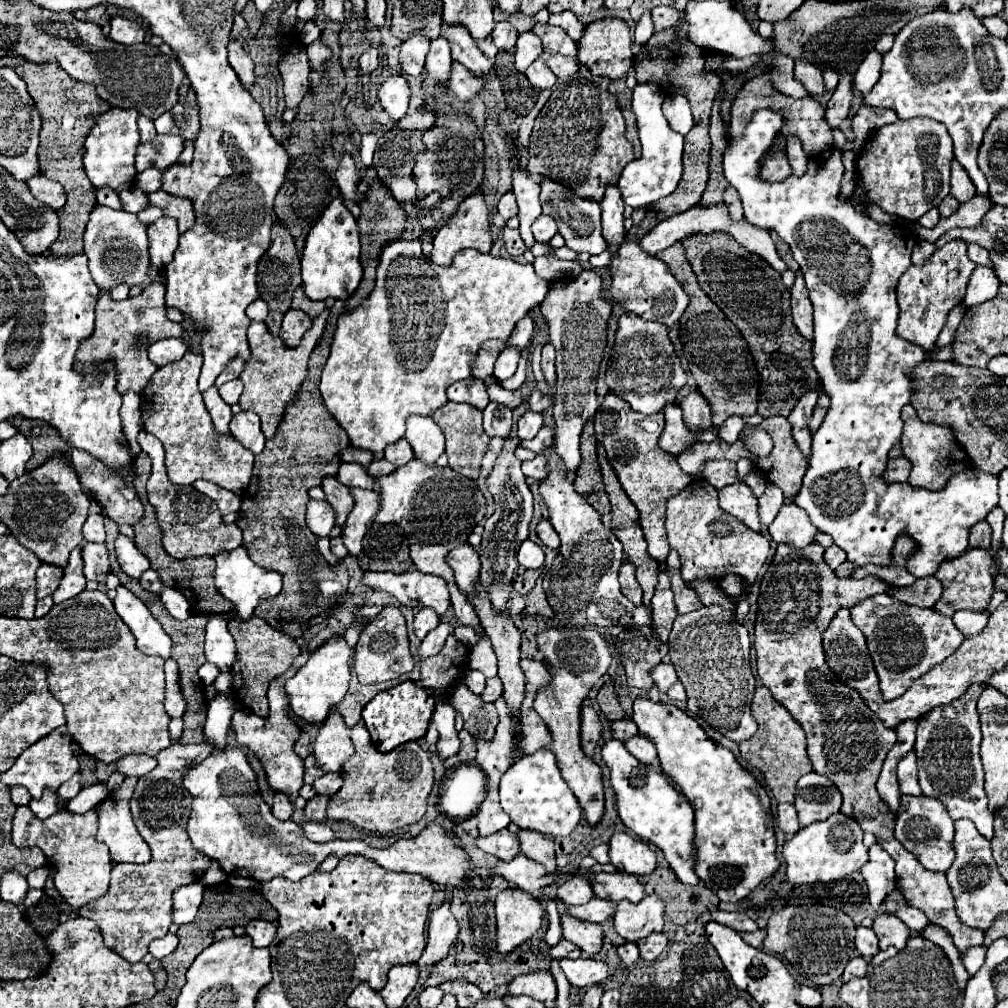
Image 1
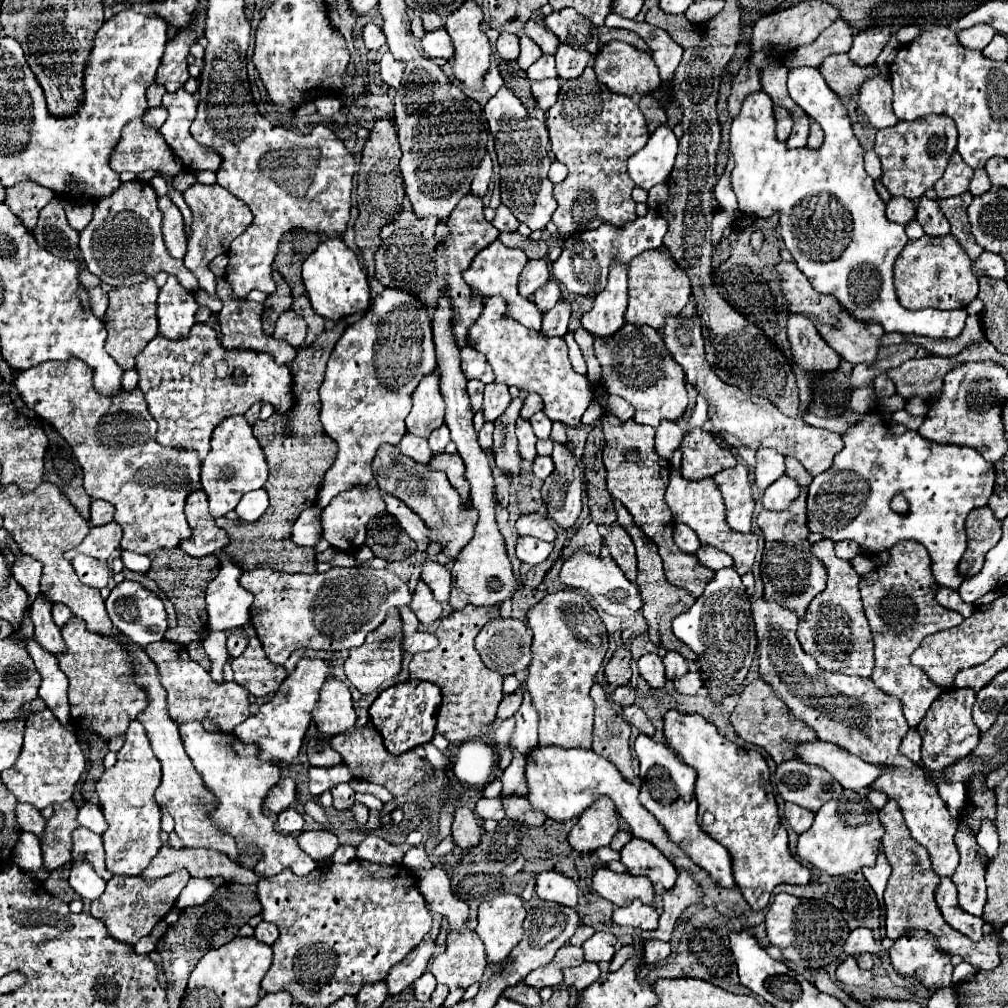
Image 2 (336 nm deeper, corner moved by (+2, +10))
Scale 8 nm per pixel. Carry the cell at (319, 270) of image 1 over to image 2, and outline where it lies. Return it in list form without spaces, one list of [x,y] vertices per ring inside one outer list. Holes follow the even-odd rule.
[[[342,237],[326,239],[316,247],[316,251],[302,265],[302,279],[314,311],[326,319],[338,321],[344,315],[360,313],[370,307],[370,287],[366,273],[360,267],[358,255],[342,241]]]

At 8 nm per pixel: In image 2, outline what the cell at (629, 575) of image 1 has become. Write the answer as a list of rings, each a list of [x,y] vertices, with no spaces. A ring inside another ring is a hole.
[[[612,525],[612,531],[604,537],[604,545],[610,551],[610,557],[616,561],[616,565],[624,571],[624,575],[634,581],[636,579],[636,555],[630,535],[618,525]]]

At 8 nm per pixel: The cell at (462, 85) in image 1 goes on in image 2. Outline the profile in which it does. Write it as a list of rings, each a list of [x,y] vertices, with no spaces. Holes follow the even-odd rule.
[[[446,29],[426,33],[420,43],[422,43],[424,53],[432,59],[448,59],[448,61],[454,59],[454,45],[452,45]]]

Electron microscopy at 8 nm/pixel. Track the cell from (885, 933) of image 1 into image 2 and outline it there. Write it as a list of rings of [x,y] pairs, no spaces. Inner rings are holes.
[[[910,929],[894,939],[890,961],[896,971],[918,979],[930,989],[940,989],[952,983],[950,955],[938,947],[932,933],[922,929]]]

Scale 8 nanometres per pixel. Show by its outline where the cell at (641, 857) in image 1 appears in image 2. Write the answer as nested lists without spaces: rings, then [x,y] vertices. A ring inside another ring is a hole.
[[[632,837],[622,851],[620,861],[626,865],[630,875],[644,875],[654,885],[662,885],[664,889],[674,887],[676,881],[676,869],[674,865],[646,839]]]

